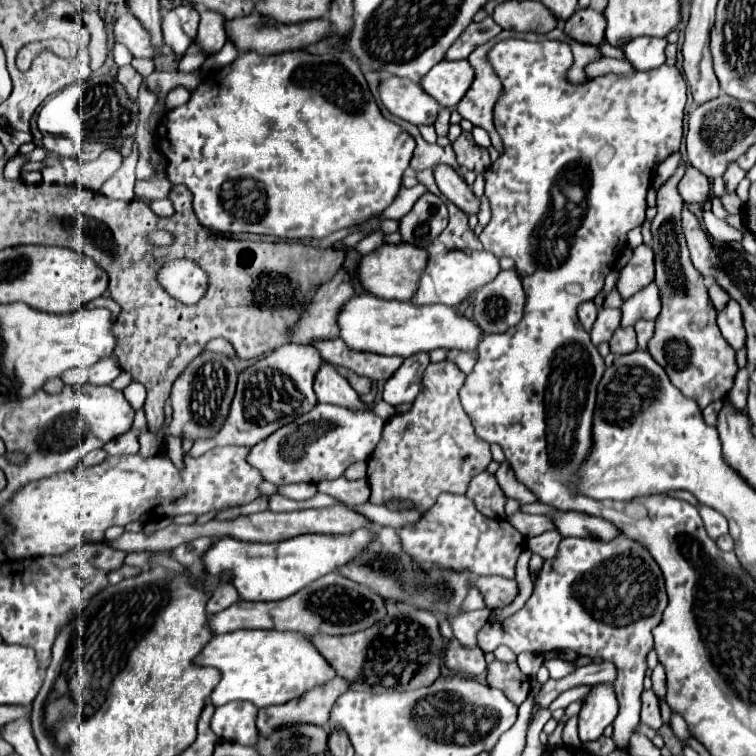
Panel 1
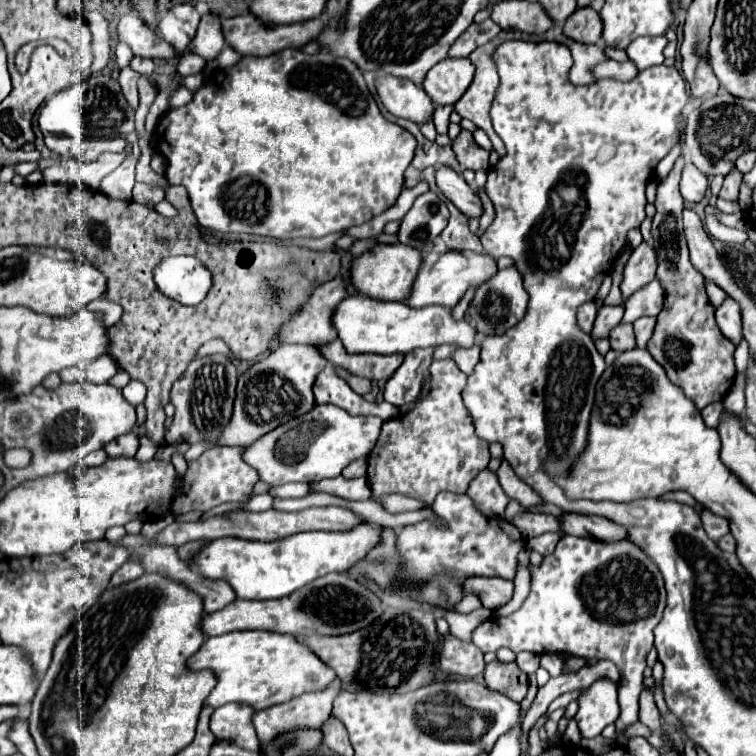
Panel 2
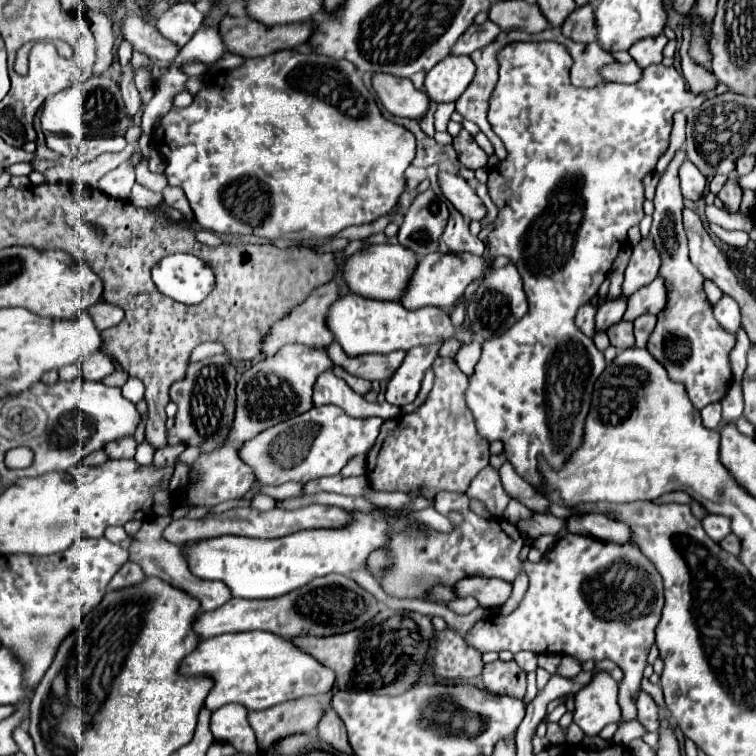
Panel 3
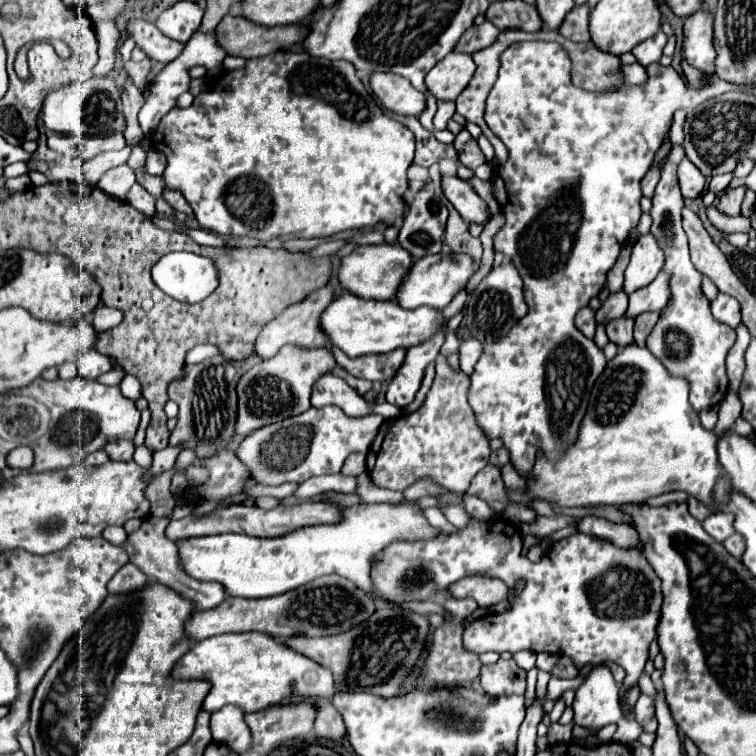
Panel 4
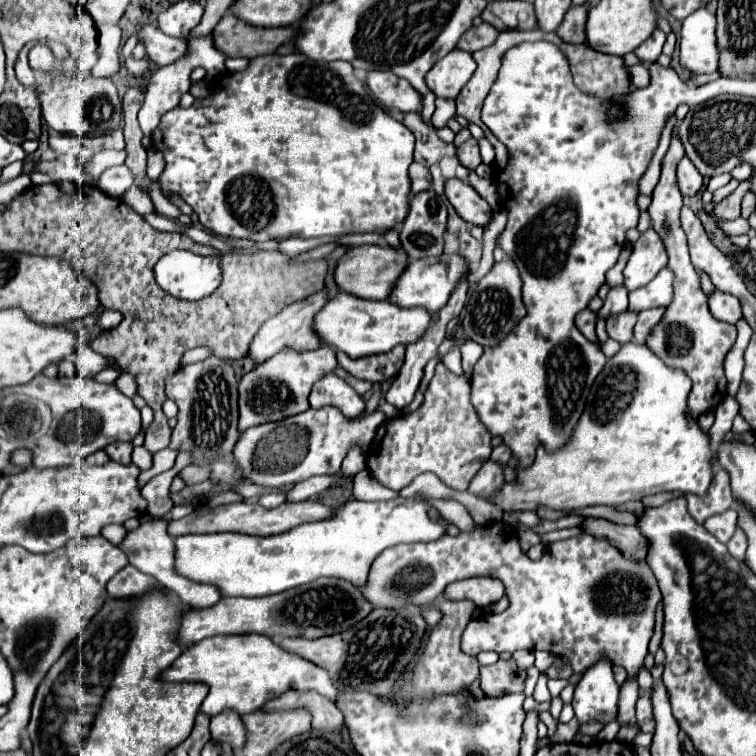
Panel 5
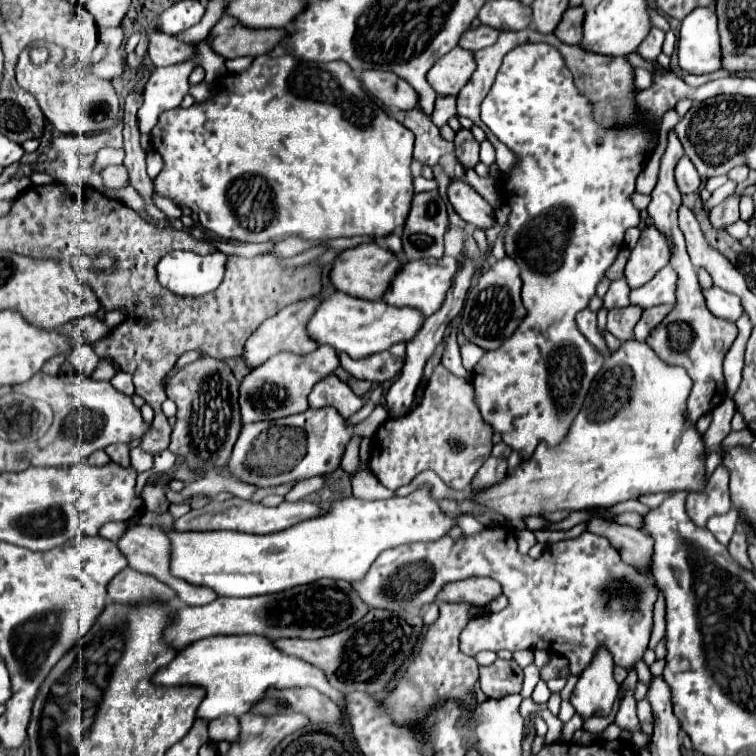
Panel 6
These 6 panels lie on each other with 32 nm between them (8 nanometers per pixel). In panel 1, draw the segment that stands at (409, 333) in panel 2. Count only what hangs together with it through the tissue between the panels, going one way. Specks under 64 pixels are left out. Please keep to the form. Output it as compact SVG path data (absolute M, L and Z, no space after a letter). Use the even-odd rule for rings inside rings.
M370 294L352 296L338 314L340 338L350 350L374 352L384 356L402 356L408 358L418 350L430 352L434 348L458 348L472 350L478 346L480 328L466 318L458 316L456 308L448 306L412 306L410 302L398 300L382 300ZM412 314L412 316L410 316Z

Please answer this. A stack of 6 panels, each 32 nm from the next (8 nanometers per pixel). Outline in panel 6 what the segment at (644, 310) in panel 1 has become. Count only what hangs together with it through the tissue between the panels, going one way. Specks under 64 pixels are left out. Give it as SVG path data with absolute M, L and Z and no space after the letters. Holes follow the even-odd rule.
M666 264L662 270L656 272L656 276L648 284L630 292L630 302L642 308L670 304L676 300L676 280L678 280L676 270L670 264Z

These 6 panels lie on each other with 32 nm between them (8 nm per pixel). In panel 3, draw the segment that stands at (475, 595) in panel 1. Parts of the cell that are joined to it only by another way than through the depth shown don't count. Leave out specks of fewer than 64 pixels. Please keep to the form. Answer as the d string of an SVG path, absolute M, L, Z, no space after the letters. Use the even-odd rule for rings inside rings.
M468 596L468 598L456 598L456 600L450 600L446 606L448 606L452 612L464 616L464 614L470 614L474 608L478 608L480 604L478 604L476 598Z

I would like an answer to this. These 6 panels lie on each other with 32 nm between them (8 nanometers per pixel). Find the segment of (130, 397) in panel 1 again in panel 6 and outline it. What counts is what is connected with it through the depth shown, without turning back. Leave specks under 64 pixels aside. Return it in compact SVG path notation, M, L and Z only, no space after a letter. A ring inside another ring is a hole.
M118 370L118 374L114 374L114 378L110 380L110 384L112 384L116 390L120 390L120 392L124 392L124 394L128 394L128 396L134 394L132 376L128 376L128 374L122 372L122 370Z

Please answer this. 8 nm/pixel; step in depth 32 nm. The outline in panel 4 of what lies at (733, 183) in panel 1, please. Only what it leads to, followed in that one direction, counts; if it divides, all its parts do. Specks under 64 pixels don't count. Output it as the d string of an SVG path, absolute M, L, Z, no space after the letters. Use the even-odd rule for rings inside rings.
M738 186L738 188L726 192L726 194L720 198L720 202L718 202L716 208L718 208L722 214L726 214L726 216L738 216L744 194L746 194L746 186Z

